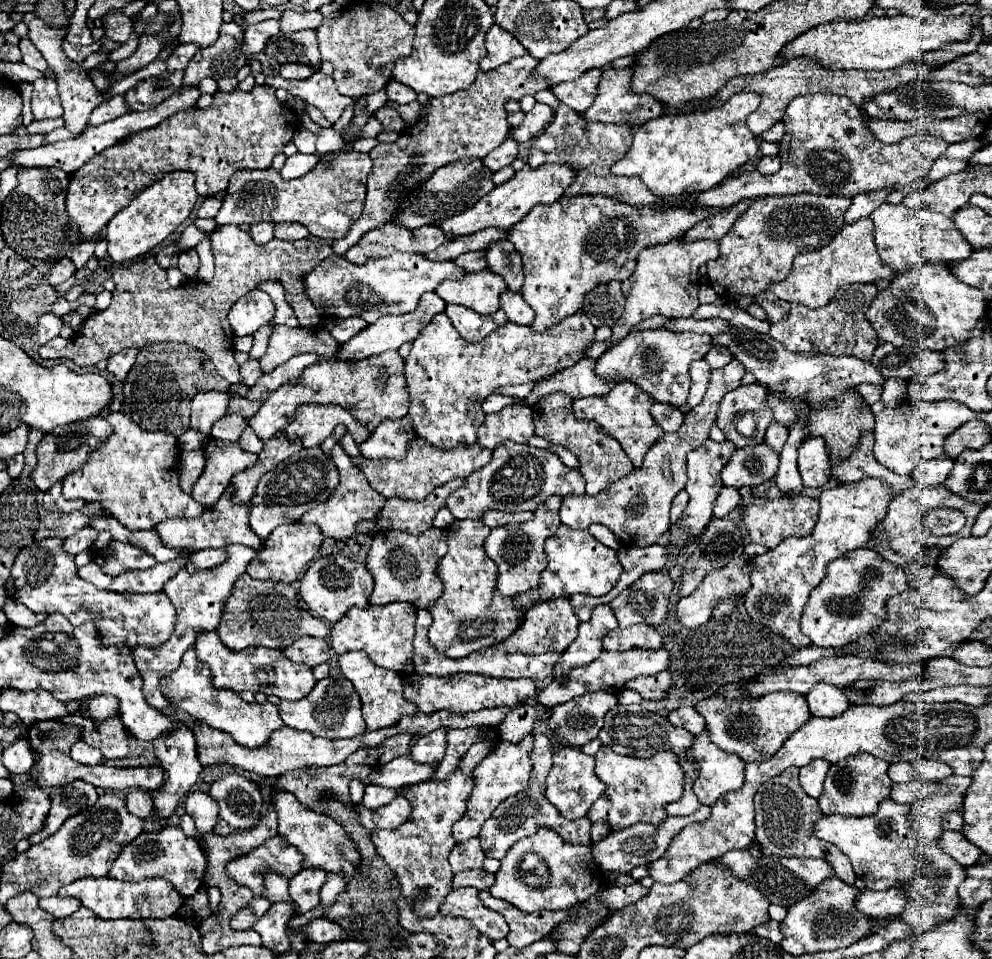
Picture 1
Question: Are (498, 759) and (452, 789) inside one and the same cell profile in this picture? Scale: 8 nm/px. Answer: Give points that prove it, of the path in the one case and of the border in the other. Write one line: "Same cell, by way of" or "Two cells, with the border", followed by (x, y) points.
Two cells, with the border (460, 822), (466, 812), (466, 799), (473, 787), (473, 770), (492, 752), (495, 745)

